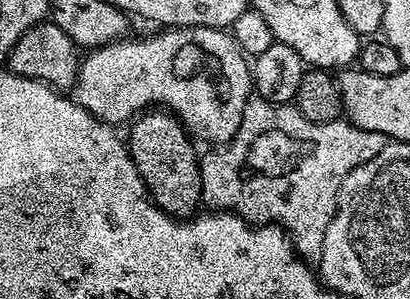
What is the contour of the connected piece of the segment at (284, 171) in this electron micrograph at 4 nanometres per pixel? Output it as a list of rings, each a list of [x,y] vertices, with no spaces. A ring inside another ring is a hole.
[[[256,96],[251,99],[250,112],[245,113],[238,132],[227,143],[226,148],[216,148],[213,154],[200,158],[202,198],[213,211],[231,212],[253,224],[275,224],[283,226],[292,247],[309,264],[319,263],[322,256],[322,240],[326,228],[336,211],[336,200],[340,197],[342,180],[354,168],[366,164],[386,144],[383,134],[358,128],[353,122],[337,120],[318,124],[306,120],[295,105],[273,105]]]

